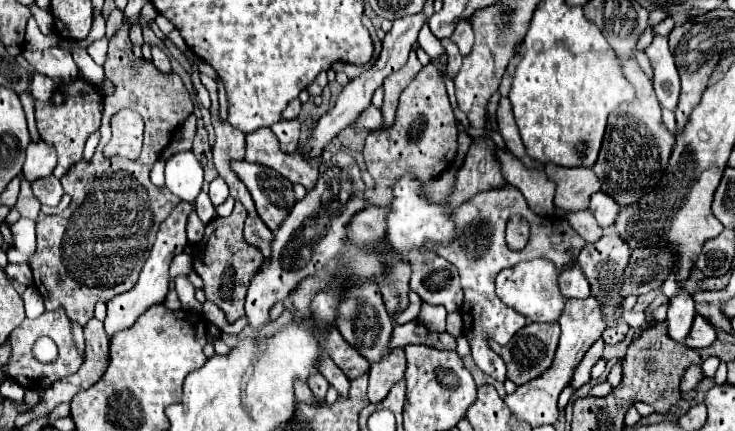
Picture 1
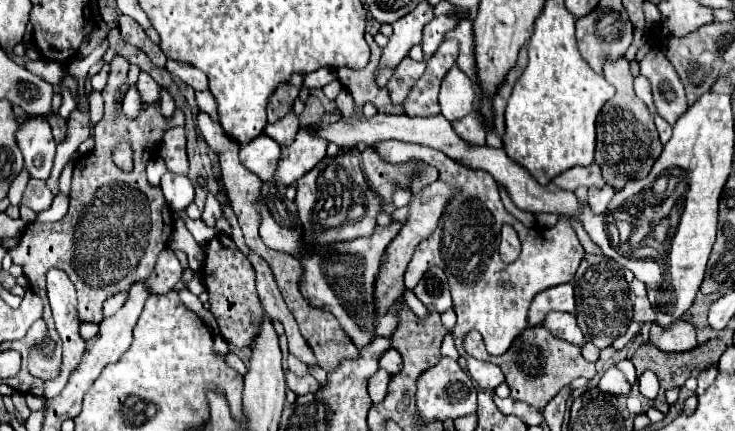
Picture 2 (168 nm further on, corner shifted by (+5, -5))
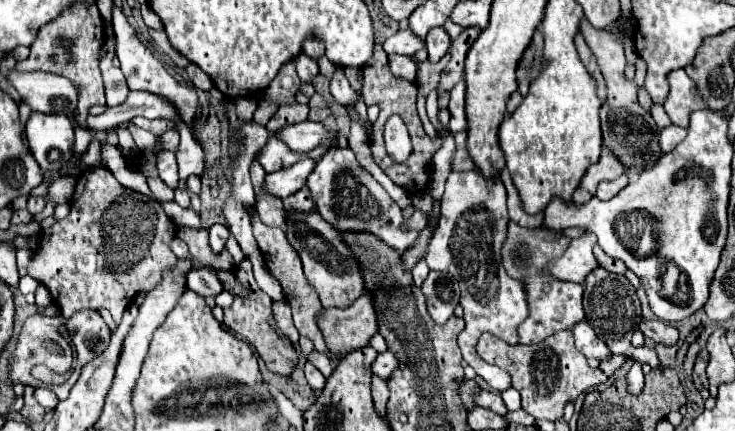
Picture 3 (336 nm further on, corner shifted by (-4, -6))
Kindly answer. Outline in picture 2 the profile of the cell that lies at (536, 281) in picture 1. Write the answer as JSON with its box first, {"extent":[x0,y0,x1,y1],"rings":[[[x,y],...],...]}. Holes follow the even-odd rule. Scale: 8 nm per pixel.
{"extent":[543,312,583,346],"rings":[[[547,312],[545,320],[543,320],[543,326],[553,336],[557,336],[561,340],[567,340],[567,342],[577,344],[577,346],[583,344],[583,332],[577,326],[573,314],[567,314],[567,312]]]}

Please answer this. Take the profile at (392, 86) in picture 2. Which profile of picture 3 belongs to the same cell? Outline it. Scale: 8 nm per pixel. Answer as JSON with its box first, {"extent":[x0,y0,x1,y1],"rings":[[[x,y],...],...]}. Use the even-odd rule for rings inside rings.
{"extent":[418,55,448,93],"rings":[[[448,55],[442,57],[438,63],[430,63],[430,61],[420,63],[420,73],[418,73],[418,77],[420,77],[420,81],[422,81],[424,93],[430,93],[430,91],[438,85],[440,75],[442,75],[442,69],[446,67],[446,63],[448,63]]]}

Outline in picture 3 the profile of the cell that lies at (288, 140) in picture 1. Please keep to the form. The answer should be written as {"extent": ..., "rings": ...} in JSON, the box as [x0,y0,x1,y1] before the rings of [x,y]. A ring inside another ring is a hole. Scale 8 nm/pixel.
{"extent":[266,103,308,133],"rings":[[[286,103],[286,105],[280,105],[280,109],[272,115],[272,119],[268,121],[266,129],[270,133],[286,127],[286,125],[292,125],[292,123],[302,123],[308,119],[308,105],[300,105],[300,103]]]}

